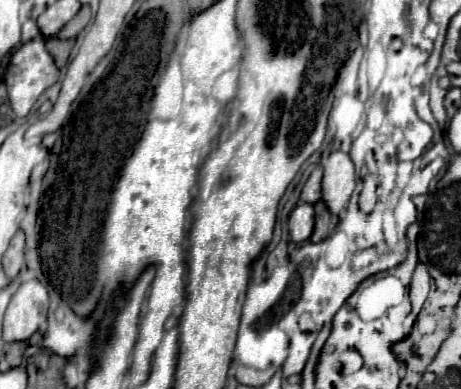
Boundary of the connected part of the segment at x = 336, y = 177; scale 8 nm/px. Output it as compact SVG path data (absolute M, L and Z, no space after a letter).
M342 150L332 152L328 164L324 166L324 180L322 180L322 198L332 214L340 214L348 206L354 186L356 186L356 174L350 154Z

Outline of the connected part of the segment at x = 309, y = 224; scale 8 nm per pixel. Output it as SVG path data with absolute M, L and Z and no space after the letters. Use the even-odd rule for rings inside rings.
M298 204L288 218L288 230L294 242L306 242L314 230L314 206Z

